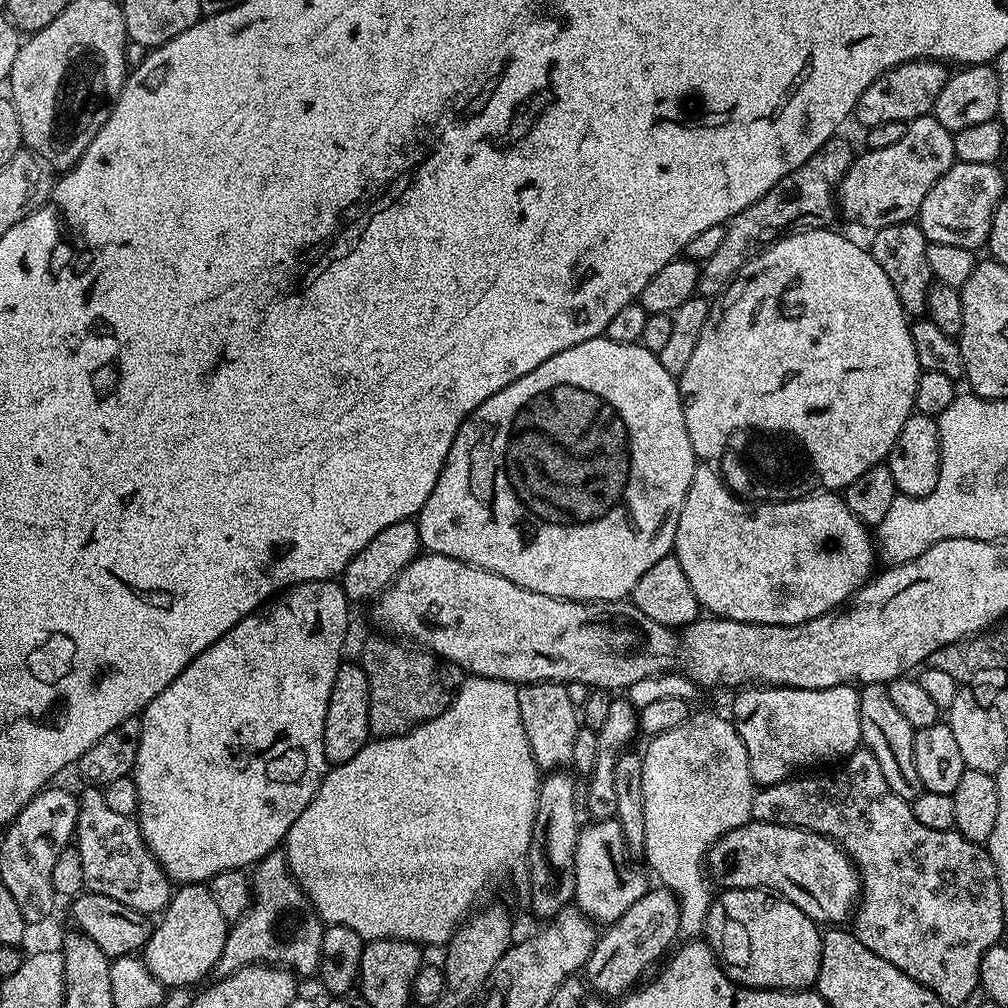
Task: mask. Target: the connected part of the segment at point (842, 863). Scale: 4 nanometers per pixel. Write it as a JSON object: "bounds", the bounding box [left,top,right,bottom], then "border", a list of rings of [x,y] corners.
{"bounds":[706,822,860,926],"border":[[[749,822],[725,834],[718,843],[713,844],[706,857],[707,867],[712,867],[710,876],[721,889],[763,888],[777,896],[783,896],[798,910],[802,910],[820,926],[840,926],[844,919],[851,917],[860,899],[860,873],[855,864],[840,845],[829,836],[796,828],[793,824],[761,824]]]}

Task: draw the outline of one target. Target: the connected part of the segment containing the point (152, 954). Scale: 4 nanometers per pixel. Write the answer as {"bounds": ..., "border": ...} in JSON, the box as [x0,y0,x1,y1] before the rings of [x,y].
{"bounds":[142,884,230,989],"border":[[[204,884],[179,885],[159,920],[160,928],[159,924],[153,927],[151,938],[144,943],[142,959],[150,974],[154,974],[165,989],[188,988],[215,969],[222,946],[226,946],[230,922],[218,911],[211,887]]]}

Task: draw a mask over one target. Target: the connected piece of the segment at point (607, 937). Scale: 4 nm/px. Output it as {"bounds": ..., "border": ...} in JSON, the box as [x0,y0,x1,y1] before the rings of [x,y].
{"bounds":[582,887,680,997],"border":[[[649,887],[648,892],[642,898],[638,898],[638,902],[634,902],[634,906],[630,906],[630,910],[626,910],[626,914],[622,914],[622,918],[607,925],[599,933],[594,950],[582,969],[588,987],[597,996],[623,997],[625,993],[635,989],[641,983],[640,975],[660,955],[663,957],[677,943],[679,936],[680,901],[669,888]]]}

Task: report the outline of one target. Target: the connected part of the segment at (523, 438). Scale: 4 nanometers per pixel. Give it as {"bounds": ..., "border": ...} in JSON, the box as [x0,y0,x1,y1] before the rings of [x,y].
{"bounds":[416,335,697,602],"border":[[[598,335],[592,340],[578,342],[578,346],[570,346],[570,350],[562,350],[562,354],[554,354],[554,358],[546,358],[546,362],[542,362],[542,366],[538,366],[538,370],[530,370],[530,374],[522,374],[522,378],[518,378],[518,382],[510,382],[510,386],[498,390],[498,394],[490,394],[490,398],[486,398],[486,402],[482,402],[482,406],[475,408],[464,419],[462,426],[458,426],[458,434],[454,434],[450,454],[446,454],[446,462],[442,466],[442,474],[438,474],[438,482],[434,482],[434,490],[430,490],[430,498],[426,498],[426,502],[422,506],[416,520],[416,529],[420,535],[421,545],[431,555],[454,558],[463,564],[493,572],[506,578],[506,582],[514,582],[514,586],[534,590],[534,594],[546,594],[559,600],[582,600],[585,602],[622,600],[631,597],[634,586],[638,586],[638,578],[642,578],[642,574],[646,574],[646,570],[650,570],[650,566],[654,566],[654,562],[658,562],[658,558],[666,558],[675,549],[678,518],[682,514],[682,506],[686,502],[686,490],[690,490],[690,478],[694,478],[697,463],[694,446],[690,446],[690,434],[686,434],[684,401],[680,394],[677,377],[666,374],[666,370],[662,370],[662,362],[657,353],[646,350],[640,344],[619,344],[603,335]]]}

